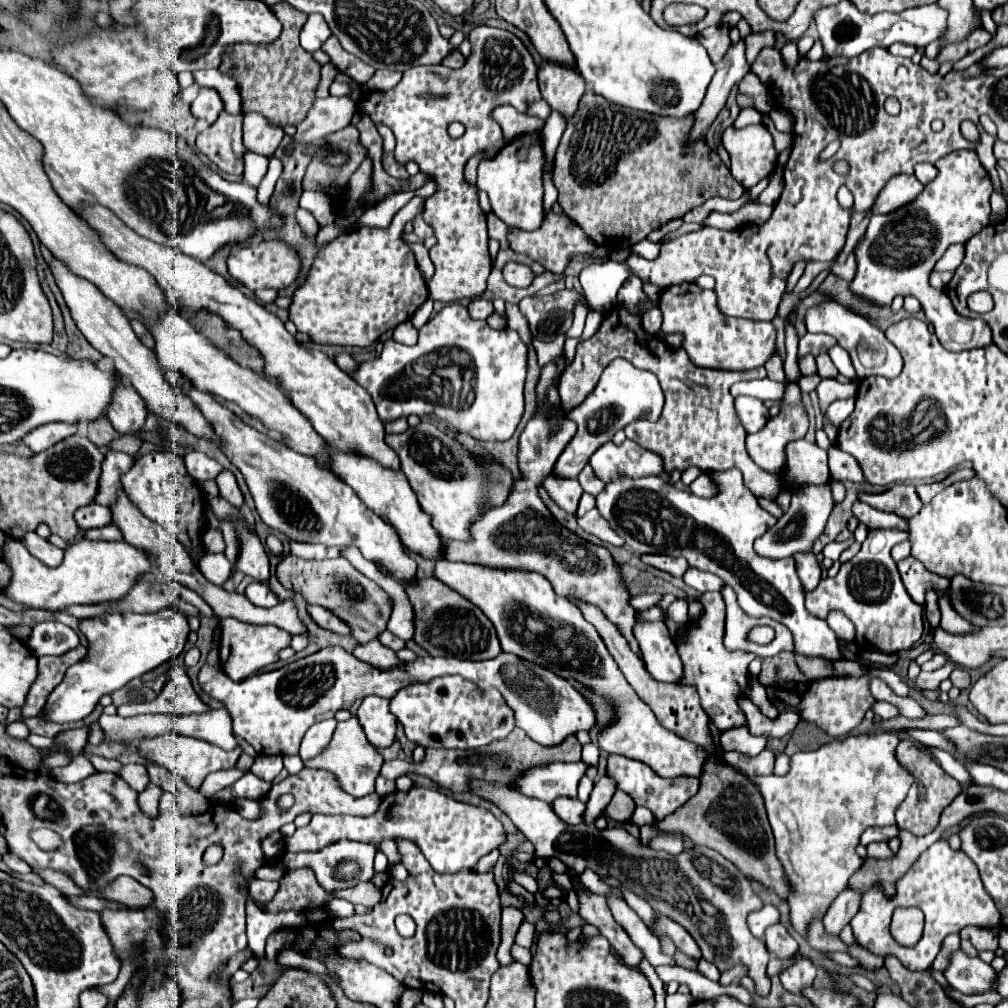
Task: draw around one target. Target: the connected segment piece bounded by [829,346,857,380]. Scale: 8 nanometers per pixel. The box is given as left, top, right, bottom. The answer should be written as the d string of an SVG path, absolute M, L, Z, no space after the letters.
M833 346L833 348L829 350L829 356L831 356L833 364L837 366L839 374L843 374L843 376L847 376L847 378L851 378L851 380L857 378L855 370L853 370L853 366L851 366L851 358L849 358L849 354L847 354L841 346Z

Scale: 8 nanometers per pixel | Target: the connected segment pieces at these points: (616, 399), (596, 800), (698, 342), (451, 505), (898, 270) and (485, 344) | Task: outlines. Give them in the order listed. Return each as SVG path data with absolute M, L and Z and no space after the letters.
M615 358L601 374L595 392L569 412L569 418L577 422L577 434L565 446L561 456L557 458L555 472L563 478L577 478L583 466L589 462L591 454L609 442L617 430L623 430L627 424L635 420L651 420L655 422L663 410L663 392L657 382L657 376L647 370L635 368L631 362L623 358Z
M603 776L595 784L595 788L591 792L591 798L587 802L587 812L583 816L583 822L585 824L593 824L597 818L601 818L603 816L603 808L611 802L613 794L615 794L615 782L607 780L607 776Z
M677 284L665 288L659 294L659 310L663 314L661 330L657 338L665 342L667 334L681 334L683 348L689 360L701 368L721 368L721 370L751 370L763 366L775 350L775 328L771 322L735 320L723 316L717 308L717 296L713 290L703 290L697 284Z
M421 422L403 434L387 436L385 442L399 454L401 470L417 494L421 508L433 514L433 526L445 540L471 540L471 524L491 508L503 506L515 484L511 470L501 460L467 452L459 440L431 422Z
M959 150L935 162L939 174L911 204L891 212L873 214L869 228L855 250L857 274L849 290L873 306L891 306L895 296L915 296L927 320L933 324L939 342L951 352L983 348L991 344L991 328L981 318L963 318L955 312L949 296L929 284L929 274L947 246L969 240L989 224L989 196L993 184L981 166L975 150Z
M449 304L445 306L441 312L437 312L421 330L419 330L419 342L415 346L401 346L395 340L387 340L383 346L383 352L379 358L371 360L371 362L363 362L359 364L359 370L353 374L353 378L371 394L375 406L377 406L377 414L381 418L381 422L393 422L397 418L407 418L411 414L417 416L427 416L427 414L437 414L441 420L445 420L453 430L457 432L467 432L473 438L481 438L481 440L509 440L523 416L523 384L525 384L525 370L527 370L527 346L521 342L519 334L511 328L503 328L503 330L493 330L487 326L485 320L473 320L467 312L465 306L461 304Z

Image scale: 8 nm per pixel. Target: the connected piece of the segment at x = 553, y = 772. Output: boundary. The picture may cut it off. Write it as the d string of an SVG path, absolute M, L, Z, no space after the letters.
M583 760L571 764L555 762L541 768L533 768L517 780L517 790L547 804L553 804L553 800L561 796L577 798L577 784L587 772L587 768L589 764L585 764Z

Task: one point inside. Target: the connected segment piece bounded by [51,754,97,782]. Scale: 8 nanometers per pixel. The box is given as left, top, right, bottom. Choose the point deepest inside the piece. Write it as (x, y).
(80, 767)

